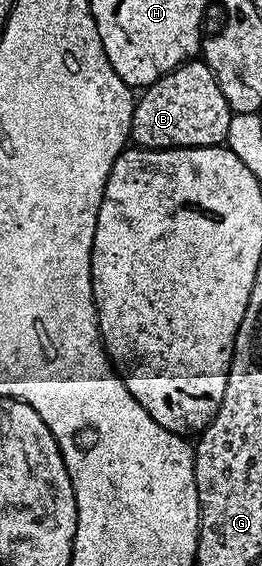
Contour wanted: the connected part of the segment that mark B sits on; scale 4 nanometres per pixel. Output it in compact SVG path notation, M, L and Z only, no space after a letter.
M202 60L183 62L138 95L130 141L145 150L222 146L227 140L231 115L229 104L207 63Z

